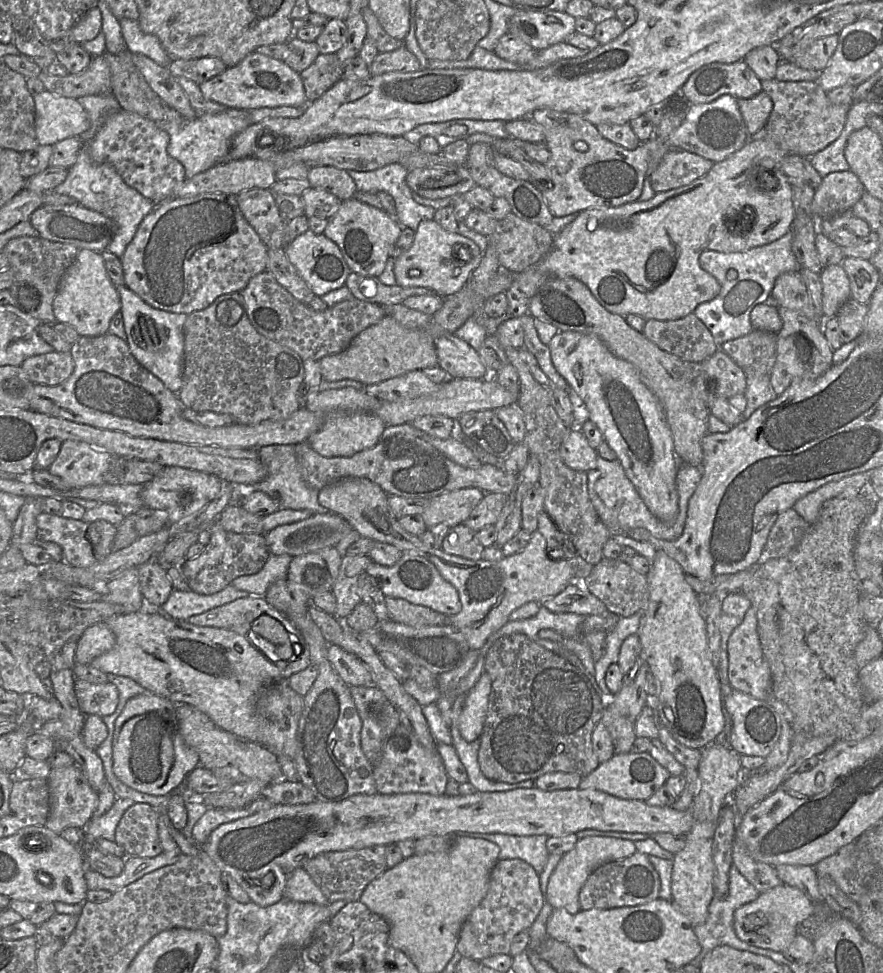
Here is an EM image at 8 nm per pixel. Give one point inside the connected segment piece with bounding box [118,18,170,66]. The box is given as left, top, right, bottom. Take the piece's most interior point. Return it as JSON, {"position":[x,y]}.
{"position":[136,40]}

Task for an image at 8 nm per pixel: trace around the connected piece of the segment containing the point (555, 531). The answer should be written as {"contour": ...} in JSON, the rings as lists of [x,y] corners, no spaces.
{"contour":[[[545,511],[538,515],[537,531],[545,537],[547,553],[551,559],[575,560],[578,557],[571,539],[557,527]]]}

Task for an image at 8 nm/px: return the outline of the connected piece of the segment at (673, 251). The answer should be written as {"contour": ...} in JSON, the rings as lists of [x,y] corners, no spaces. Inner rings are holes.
{"contour":[[[750,138],[739,150],[731,154],[726,159],[720,162],[715,162],[707,174],[688,185],[669,191],[656,193],[655,196],[648,201],[635,201],[618,207],[593,208],[584,210],[578,214],[573,222],[568,224],[562,231],[554,235],[552,249],[537,263],[541,265],[542,271],[549,273],[549,275],[552,277],[574,277],[582,281],[585,285],[587,285],[597,301],[612,313],[619,314],[623,317],[629,314],[636,314],[643,317],[645,320],[676,320],[683,318],[688,314],[693,313],[699,304],[707,302],[716,297],[721,288],[717,279],[700,266],[699,257],[703,251],[714,250],[725,253],[746,251],[758,246],[769,244],[791,230],[796,216],[792,199],[793,186],[788,182],[786,176],[779,169],[779,163],[781,159],[787,154],[788,152],[781,149],[775,142],[771,140],[754,140]],[[763,158],[770,158],[776,163],[772,170],[759,168],[759,161]],[[761,170],[766,170],[771,174],[774,174],[774,176],[778,179],[778,186],[774,190],[763,192],[756,188],[755,181]],[[747,214],[751,216],[751,224],[749,224],[744,231],[736,229],[736,221],[746,219]]]}

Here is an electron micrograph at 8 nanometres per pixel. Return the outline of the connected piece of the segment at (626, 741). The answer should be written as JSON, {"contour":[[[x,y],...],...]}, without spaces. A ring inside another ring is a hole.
{"contour":[[[607,703],[600,722],[604,724],[612,738],[615,754],[631,752],[631,747],[637,737],[634,721],[621,715],[617,710],[610,709]]]}

